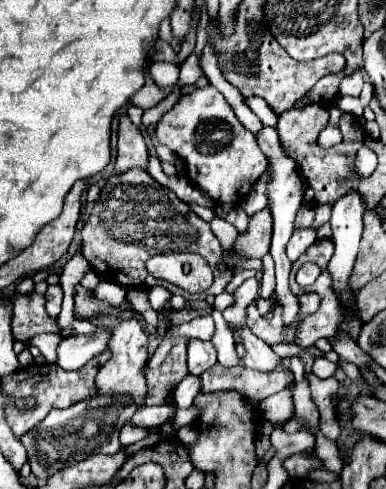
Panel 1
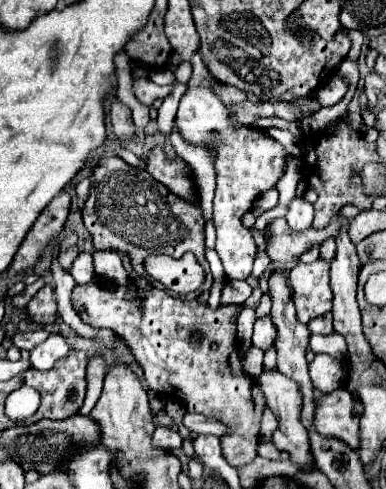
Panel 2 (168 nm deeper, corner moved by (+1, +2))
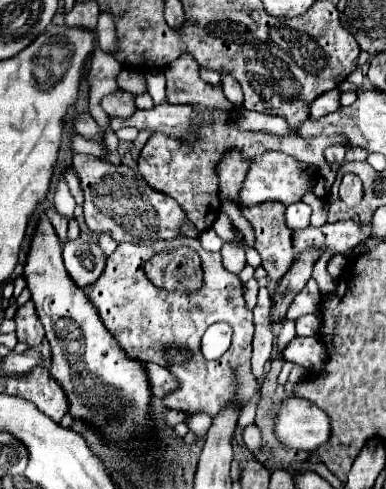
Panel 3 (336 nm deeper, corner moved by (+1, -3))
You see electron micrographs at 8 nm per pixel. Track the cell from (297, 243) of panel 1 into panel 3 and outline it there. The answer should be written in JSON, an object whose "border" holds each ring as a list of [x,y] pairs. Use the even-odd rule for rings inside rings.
{"border":[[[294,202],[286,208],[284,218],[286,218],[286,226],[290,230],[298,230],[298,228],[308,228],[310,226],[310,206],[304,202]]]}

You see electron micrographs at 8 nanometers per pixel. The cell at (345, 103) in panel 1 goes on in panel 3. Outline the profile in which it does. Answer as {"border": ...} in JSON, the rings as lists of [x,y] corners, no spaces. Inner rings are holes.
{"border":[[[222,76],[222,88],[224,88],[224,96],[236,105],[243,105],[243,92],[240,84],[234,78]]]}

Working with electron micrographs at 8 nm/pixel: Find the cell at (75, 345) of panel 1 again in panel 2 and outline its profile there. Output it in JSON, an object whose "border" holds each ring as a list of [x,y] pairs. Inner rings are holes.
{"border":[[[50,335],[44,343],[30,351],[30,367],[38,371],[48,371],[54,367],[54,361],[62,359],[70,351],[62,335]]]}

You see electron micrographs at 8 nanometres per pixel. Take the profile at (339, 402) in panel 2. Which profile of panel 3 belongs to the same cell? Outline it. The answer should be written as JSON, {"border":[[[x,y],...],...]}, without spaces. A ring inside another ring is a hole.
{"border":[[[292,396],[278,410],[276,436],[282,444],[294,444],[290,448],[314,452],[328,442],[332,434],[330,418],[314,402]]]}

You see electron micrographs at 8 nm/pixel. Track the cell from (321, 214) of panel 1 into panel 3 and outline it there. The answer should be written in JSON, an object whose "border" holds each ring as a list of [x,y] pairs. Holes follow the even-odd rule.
{"border":[[[310,278],[303,290],[296,295],[291,303],[286,319],[296,320],[306,314],[318,312],[321,306],[321,293],[318,285],[313,278]]]}

